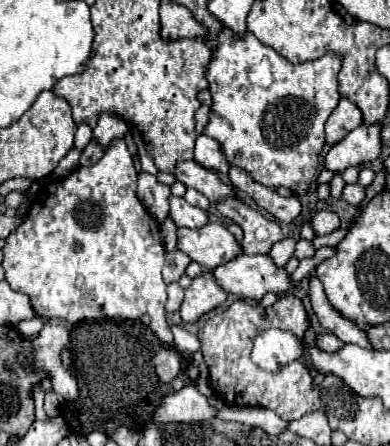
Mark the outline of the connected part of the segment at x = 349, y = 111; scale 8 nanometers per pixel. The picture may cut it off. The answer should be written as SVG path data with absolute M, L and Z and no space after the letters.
M340 99L338 107L326 121L326 143L334 145L344 139L352 129L362 125L362 113L348 99Z

